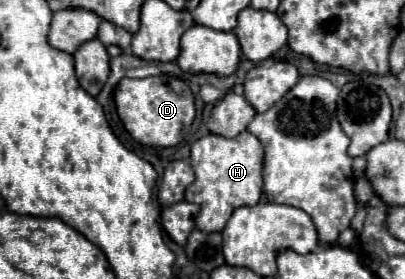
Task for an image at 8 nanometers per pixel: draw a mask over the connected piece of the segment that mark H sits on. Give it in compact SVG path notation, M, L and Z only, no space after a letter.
M241 132L235 138L207 134L191 146L191 168L195 182L185 190L185 200L199 204L201 212L195 226L205 232L221 232L235 208L253 206L259 202L263 186L263 146L251 132Z

